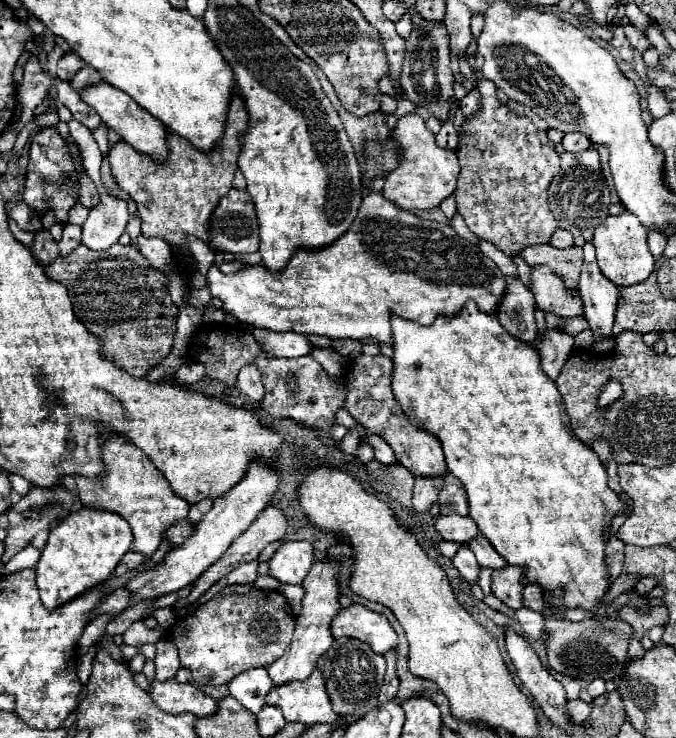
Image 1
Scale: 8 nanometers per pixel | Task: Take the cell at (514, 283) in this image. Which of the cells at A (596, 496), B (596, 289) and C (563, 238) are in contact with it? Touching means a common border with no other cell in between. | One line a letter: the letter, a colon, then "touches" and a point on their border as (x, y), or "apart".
A: touches (508, 332)
B: apart
C: apart

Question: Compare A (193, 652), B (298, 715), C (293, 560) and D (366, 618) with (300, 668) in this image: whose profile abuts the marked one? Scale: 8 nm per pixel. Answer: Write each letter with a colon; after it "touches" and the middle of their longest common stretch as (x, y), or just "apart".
A: touches (288, 644)
B: touches (295, 679)
C: touches (308, 572)
D: touches (332, 622)

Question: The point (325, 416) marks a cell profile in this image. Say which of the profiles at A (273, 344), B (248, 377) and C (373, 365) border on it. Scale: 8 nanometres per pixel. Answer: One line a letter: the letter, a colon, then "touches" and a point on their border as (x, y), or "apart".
A: touches (283, 356)
B: touches (261, 380)
C: touches (345, 391)

